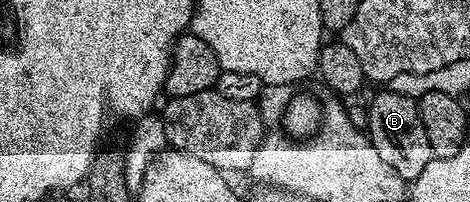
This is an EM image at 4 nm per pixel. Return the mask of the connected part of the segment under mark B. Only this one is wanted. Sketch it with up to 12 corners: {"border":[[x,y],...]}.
{"border":[[404,93],[367,102],[368,140],[411,183],[433,161],[420,106]]}

